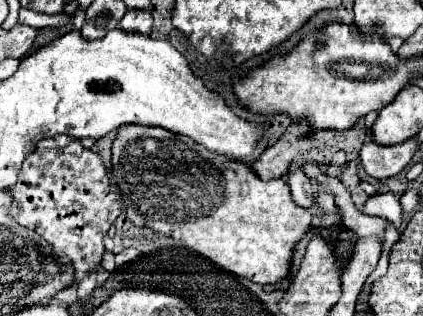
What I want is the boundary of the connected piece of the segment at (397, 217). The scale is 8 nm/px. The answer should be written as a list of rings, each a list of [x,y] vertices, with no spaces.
[[[392,191],[368,198],[363,213],[370,216],[385,217],[394,224],[398,235],[401,235],[398,230],[401,223],[401,207],[399,198]]]

